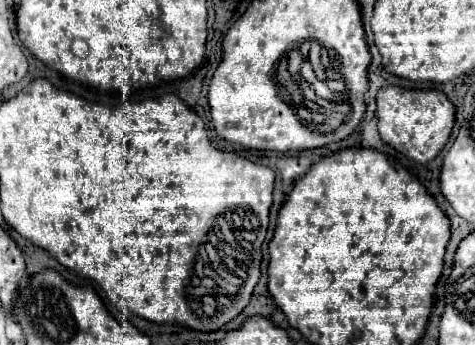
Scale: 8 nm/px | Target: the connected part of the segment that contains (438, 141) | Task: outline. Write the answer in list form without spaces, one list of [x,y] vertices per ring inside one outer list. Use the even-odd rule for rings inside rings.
[[[389,85],[377,93],[377,119],[381,139],[387,145],[413,161],[427,163],[437,157],[447,143],[455,121],[455,107],[447,95],[437,89],[403,89]]]

